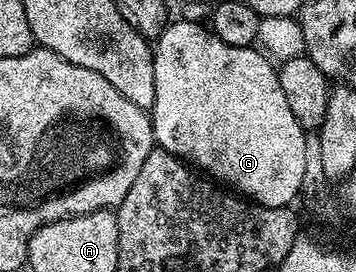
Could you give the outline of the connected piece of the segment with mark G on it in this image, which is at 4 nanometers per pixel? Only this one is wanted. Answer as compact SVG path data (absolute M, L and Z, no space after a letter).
M181 19L171 20L167 24L166 30L153 42L152 48L154 51L156 99L154 100L154 108L149 110L148 116L150 122L154 125L154 140L157 148L168 150L173 157L197 167L207 178L229 187L235 194L253 201L255 205L267 205L268 207L289 206L291 204L290 200L303 192L304 151L308 148L308 141L306 141L308 133L307 130L302 128L302 124L298 122L296 115L292 115L292 111L288 107L288 99L284 99L284 90L280 87L275 62L265 52L259 51L257 48L232 47L228 43L224 43L205 24Z

